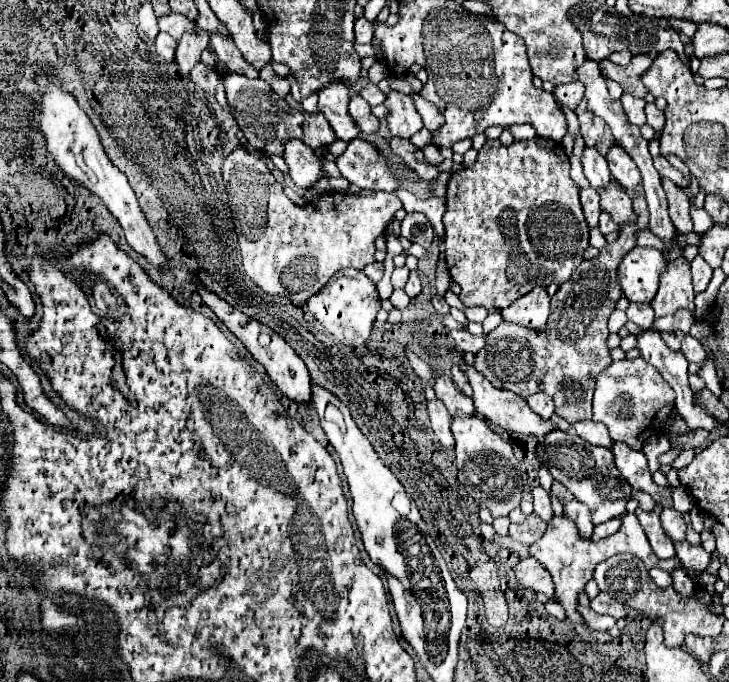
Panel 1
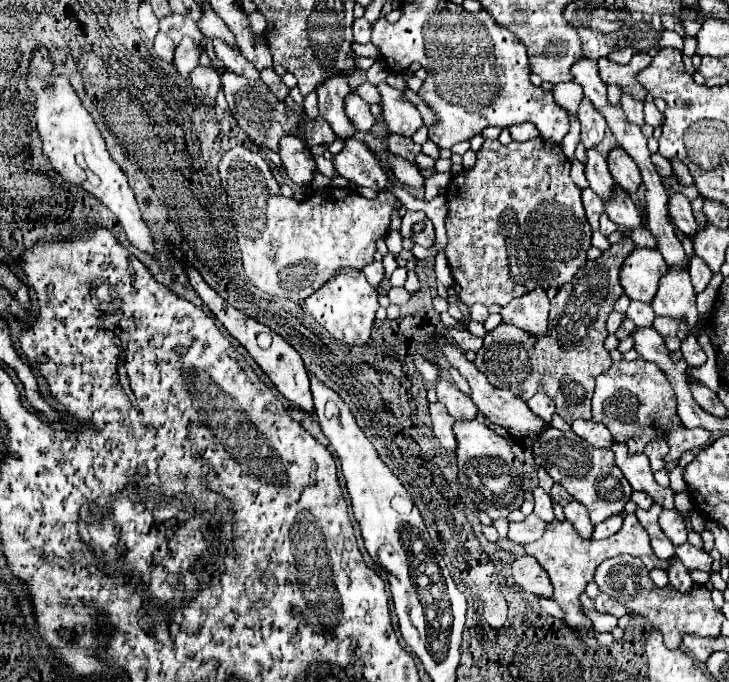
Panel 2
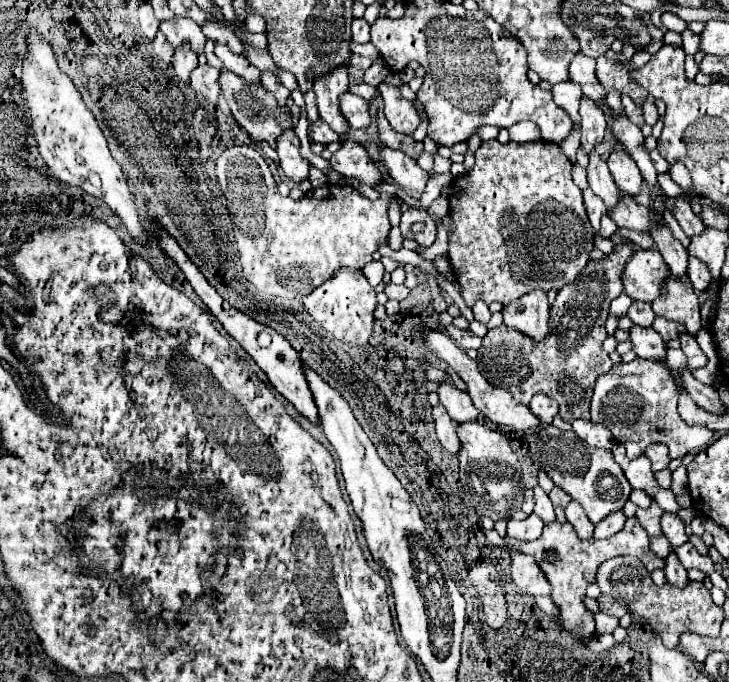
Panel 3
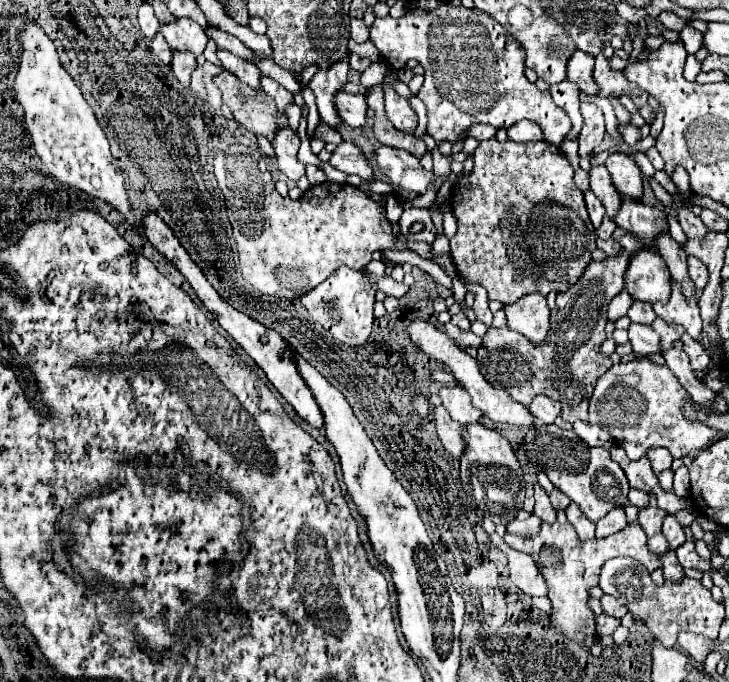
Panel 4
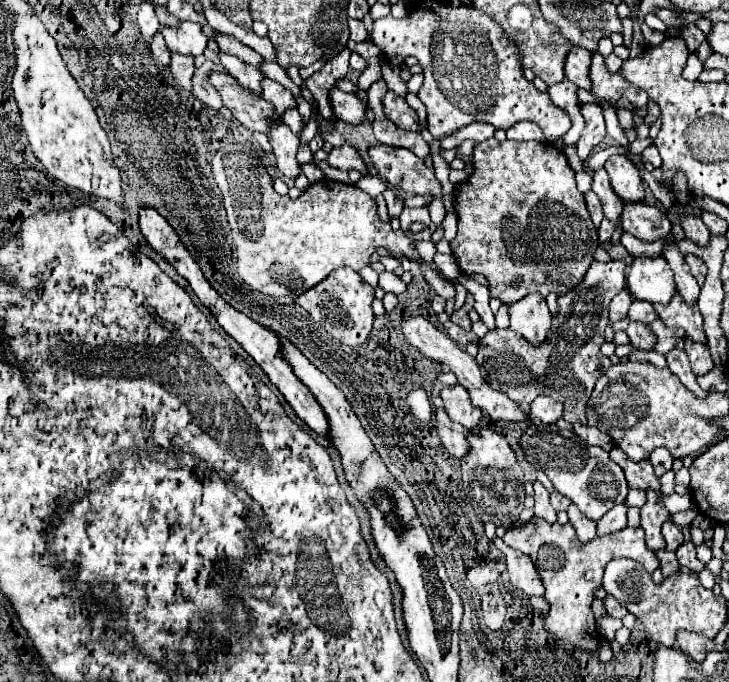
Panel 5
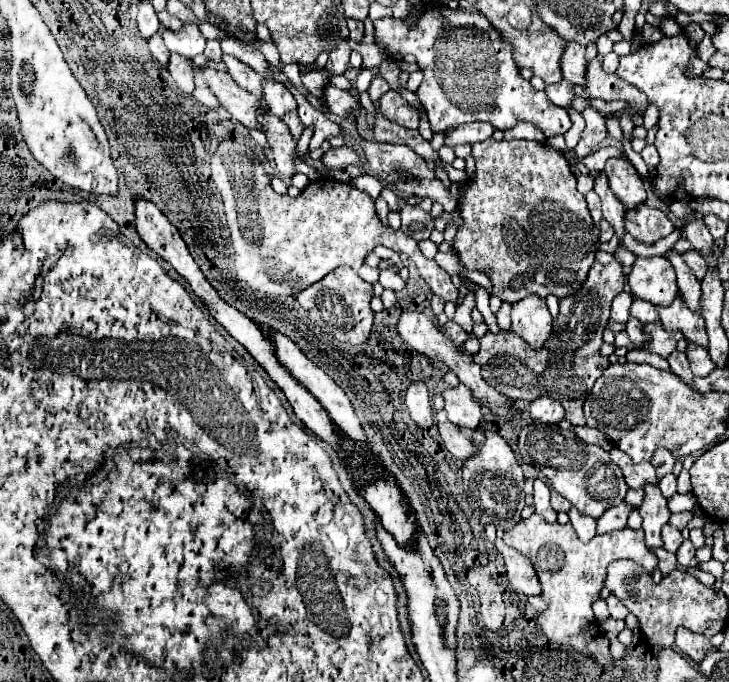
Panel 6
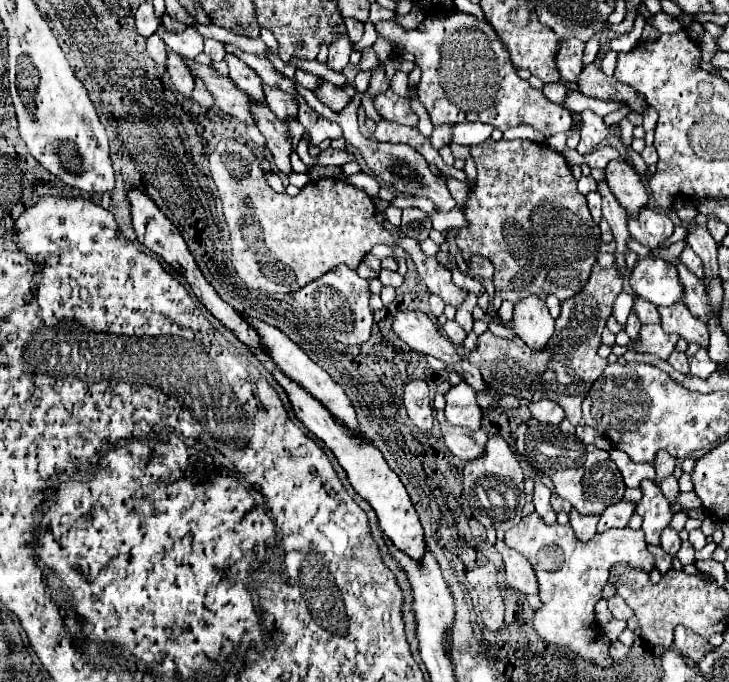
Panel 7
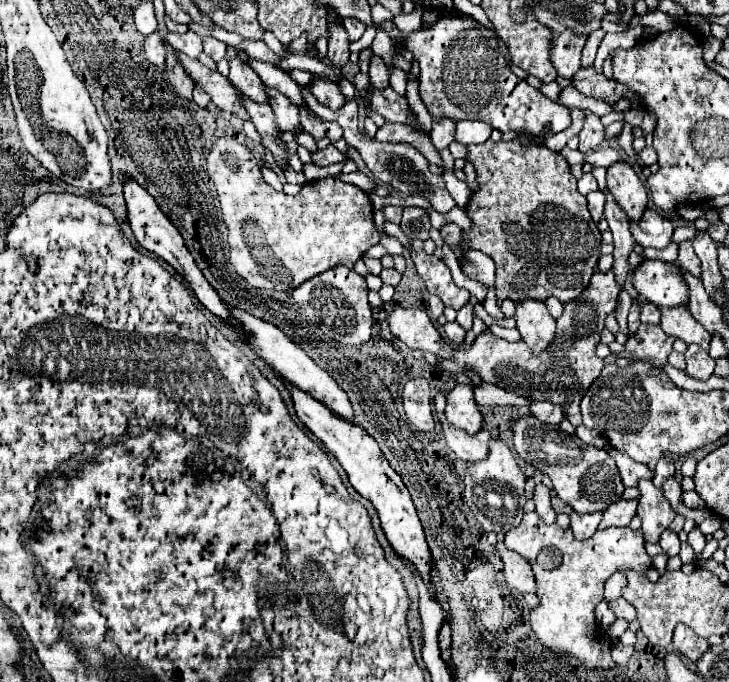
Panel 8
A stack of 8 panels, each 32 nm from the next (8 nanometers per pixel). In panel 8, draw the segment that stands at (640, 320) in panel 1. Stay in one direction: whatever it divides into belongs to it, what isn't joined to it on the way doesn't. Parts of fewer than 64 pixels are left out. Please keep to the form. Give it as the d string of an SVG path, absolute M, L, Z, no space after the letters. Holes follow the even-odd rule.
M640 300L640 320L644 324L660 324L660 308L650 302L642 304L642 300Z

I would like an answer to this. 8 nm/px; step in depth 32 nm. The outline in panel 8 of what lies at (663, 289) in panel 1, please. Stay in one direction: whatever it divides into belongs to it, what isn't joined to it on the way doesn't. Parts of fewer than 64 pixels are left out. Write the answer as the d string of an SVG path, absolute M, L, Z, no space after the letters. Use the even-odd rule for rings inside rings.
M681 306L662 308L662 330L668 336L680 338L686 344L698 344L702 350L710 350L710 334L692 318L689 310Z

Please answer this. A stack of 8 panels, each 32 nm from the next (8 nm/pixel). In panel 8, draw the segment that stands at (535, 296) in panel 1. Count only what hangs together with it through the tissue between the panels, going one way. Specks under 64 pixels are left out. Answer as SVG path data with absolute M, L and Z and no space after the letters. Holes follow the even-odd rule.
M524 300L516 306L516 322L522 340L534 354L542 354L554 340L556 320L550 316L544 302Z

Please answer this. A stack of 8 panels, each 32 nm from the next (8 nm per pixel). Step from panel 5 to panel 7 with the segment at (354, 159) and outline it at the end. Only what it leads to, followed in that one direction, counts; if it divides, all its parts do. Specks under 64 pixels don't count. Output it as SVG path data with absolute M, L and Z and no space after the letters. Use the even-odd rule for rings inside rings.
M332 146L322 150L318 156L316 156L316 164L318 166L342 166L346 162L354 160L352 154L348 154L346 150L334 150Z

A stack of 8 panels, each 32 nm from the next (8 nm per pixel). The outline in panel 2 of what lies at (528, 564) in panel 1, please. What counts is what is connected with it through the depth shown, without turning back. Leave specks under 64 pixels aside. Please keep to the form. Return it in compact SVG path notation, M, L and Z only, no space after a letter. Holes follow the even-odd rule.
M518 556L512 564L514 582L530 594L536 596L552 596L552 584L548 574L540 568L536 558L532 556Z

